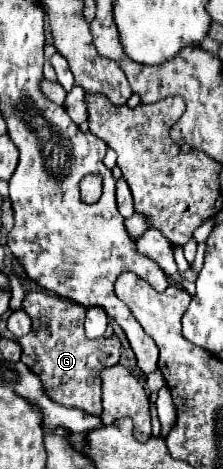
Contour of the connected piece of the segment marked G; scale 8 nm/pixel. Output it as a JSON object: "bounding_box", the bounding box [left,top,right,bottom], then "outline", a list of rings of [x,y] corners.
{"bounding_box":[22,291,120,415],"outline":[[[30,291],[22,301],[22,309],[32,319],[32,331],[22,337],[22,363],[28,365],[44,383],[48,397],[64,407],[76,407],[90,415],[100,415],[100,371],[104,367],[116,365],[120,361],[120,341],[118,337],[86,339],[84,317],[86,309],[74,305],[66,299],[52,297],[44,291]]]}

